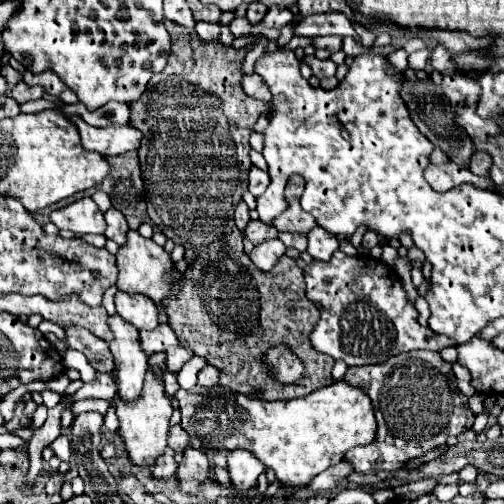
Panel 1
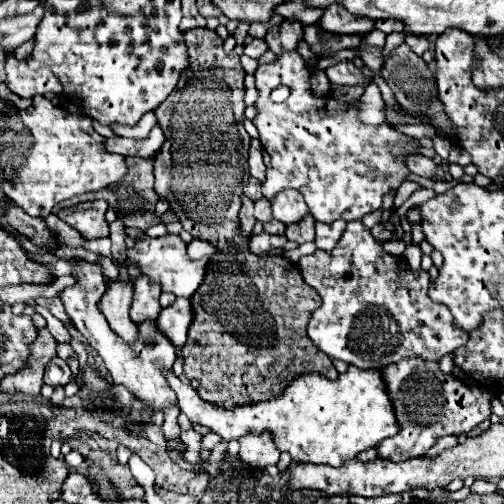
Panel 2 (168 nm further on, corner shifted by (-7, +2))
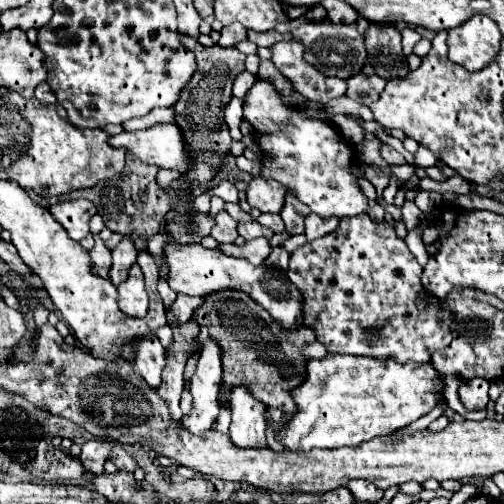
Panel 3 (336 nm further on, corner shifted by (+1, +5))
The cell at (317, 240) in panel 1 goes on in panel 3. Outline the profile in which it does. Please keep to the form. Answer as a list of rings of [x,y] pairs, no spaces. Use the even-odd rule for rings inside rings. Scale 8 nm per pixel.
[[[310,213],[308,219],[306,219],[306,237],[308,237],[308,241],[314,241],[318,237],[324,237],[324,235],[332,233],[336,229],[336,225],[338,225],[336,217],[332,217],[332,219],[320,219],[318,215]]]

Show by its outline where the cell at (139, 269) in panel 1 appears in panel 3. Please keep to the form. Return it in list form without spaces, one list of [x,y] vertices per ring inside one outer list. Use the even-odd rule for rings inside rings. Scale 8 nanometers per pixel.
[[[158,233],[146,241],[146,251],[156,261],[166,261],[168,265],[168,285],[176,293],[184,295],[206,295],[220,289],[240,289],[246,291],[256,303],[260,303],[282,327],[304,325],[302,307],[300,307],[300,291],[290,283],[286,275],[276,275],[272,267],[260,265],[254,267],[244,259],[234,259],[222,255],[218,249],[206,249],[202,245],[182,245],[172,243],[172,235]]]

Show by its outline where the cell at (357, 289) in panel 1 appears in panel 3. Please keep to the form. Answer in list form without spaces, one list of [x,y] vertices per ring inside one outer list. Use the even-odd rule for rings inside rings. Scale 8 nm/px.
[[[354,215],[340,219],[336,231],[308,241],[298,251],[290,255],[288,279],[304,291],[304,317],[306,327],[316,333],[316,339],[328,349],[328,353],[338,355],[364,355],[372,359],[396,359],[400,363],[416,361],[428,363],[432,353],[444,349],[452,341],[454,313],[440,305],[440,299],[426,295],[428,305],[418,309],[418,295],[422,293],[420,283],[422,267],[406,247],[406,243],[396,235],[396,231],[386,225],[374,225],[368,215]]]

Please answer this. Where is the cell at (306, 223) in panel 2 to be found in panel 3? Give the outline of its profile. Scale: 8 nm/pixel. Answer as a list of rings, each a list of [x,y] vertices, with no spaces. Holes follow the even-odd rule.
[[[290,191],[286,193],[286,205],[280,211],[280,217],[286,225],[286,233],[288,235],[300,235],[304,233],[304,217],[308,215],[308,207],[304,207],[304,203],[300,203]]]

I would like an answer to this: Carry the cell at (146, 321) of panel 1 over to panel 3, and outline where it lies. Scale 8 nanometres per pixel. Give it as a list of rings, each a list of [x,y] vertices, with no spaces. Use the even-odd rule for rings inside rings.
[[[134,263],[128,281],[118,287],[118,305],[128,317],[144,317],[148,311],[148,293],[144,289],[144,275]]]

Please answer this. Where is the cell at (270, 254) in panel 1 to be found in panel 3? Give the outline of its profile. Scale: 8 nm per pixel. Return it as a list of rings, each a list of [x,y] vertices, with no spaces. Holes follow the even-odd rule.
[[[252,221],[252,223],[238,223],[238,233],[240,233],[246,241],[256,239],[256,237],[266,237],[266,239],[270,239],[270,237],[274,235],[272,231],[268,231],[268,227],[264,227],[264,225],[256,223],[256,221]]]

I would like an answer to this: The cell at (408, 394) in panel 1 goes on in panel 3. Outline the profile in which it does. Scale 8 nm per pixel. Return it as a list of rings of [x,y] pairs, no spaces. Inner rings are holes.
[[[470,379],[470,381],[462,381],[460,389],[458,389],[458,395],[460,395],[460,401],[462,405],[468,409],[468,411],[478,411],[478,409],[484,409],[490,401],[488,397],[488,387],[490,383],[486,379]]]

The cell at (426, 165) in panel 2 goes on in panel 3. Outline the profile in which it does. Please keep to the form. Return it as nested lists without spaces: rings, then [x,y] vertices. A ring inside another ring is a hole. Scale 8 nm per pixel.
[[[382,145],[380,153],[382,153],[382,157],[384,157],[390,165],[404,165],[404,163],[406,163],[406,159],[404,159],[398,151],[394,151],[390,145]]]

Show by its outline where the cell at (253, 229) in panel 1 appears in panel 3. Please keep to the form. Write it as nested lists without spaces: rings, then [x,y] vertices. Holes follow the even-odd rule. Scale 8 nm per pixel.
[[[262,213],[256,221],[258,221],[260,225],[264,225],[264,227],[270,227],[274,233],[282,233],[282,231],[284,231],[284,223],[282,223],[280,215],[268,215],[268,213]]]

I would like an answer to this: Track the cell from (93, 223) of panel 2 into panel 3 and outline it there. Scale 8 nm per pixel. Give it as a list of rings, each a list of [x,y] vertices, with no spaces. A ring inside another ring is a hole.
[[[76,199],[76,201],[60,201],[50,207],[52,215],[60,221],[60,225],[72,235],[72,239],[80,241],[90,233],[88,221],[96,213],[96,207],[88,199]]]

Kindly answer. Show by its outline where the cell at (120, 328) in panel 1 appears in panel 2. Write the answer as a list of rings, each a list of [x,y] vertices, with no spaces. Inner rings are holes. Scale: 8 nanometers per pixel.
[[[110,280],[108,288],[100,300],[102,314],[106,316],[110,328],[124,338],[124,342],[136,342],[136,324],[130,320],[128,310],[132,304],[134,282],[128,280]]]

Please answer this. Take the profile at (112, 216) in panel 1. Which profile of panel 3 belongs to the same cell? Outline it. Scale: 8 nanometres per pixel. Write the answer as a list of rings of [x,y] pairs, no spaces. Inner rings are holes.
[[[94,235],[94,246],[90,250],[91,261],[96,265],[96,273],[100,277],[108,277],[108,269],[112,265],[112,251],[106,247],[106,243],[100,239],[100,235]]]

